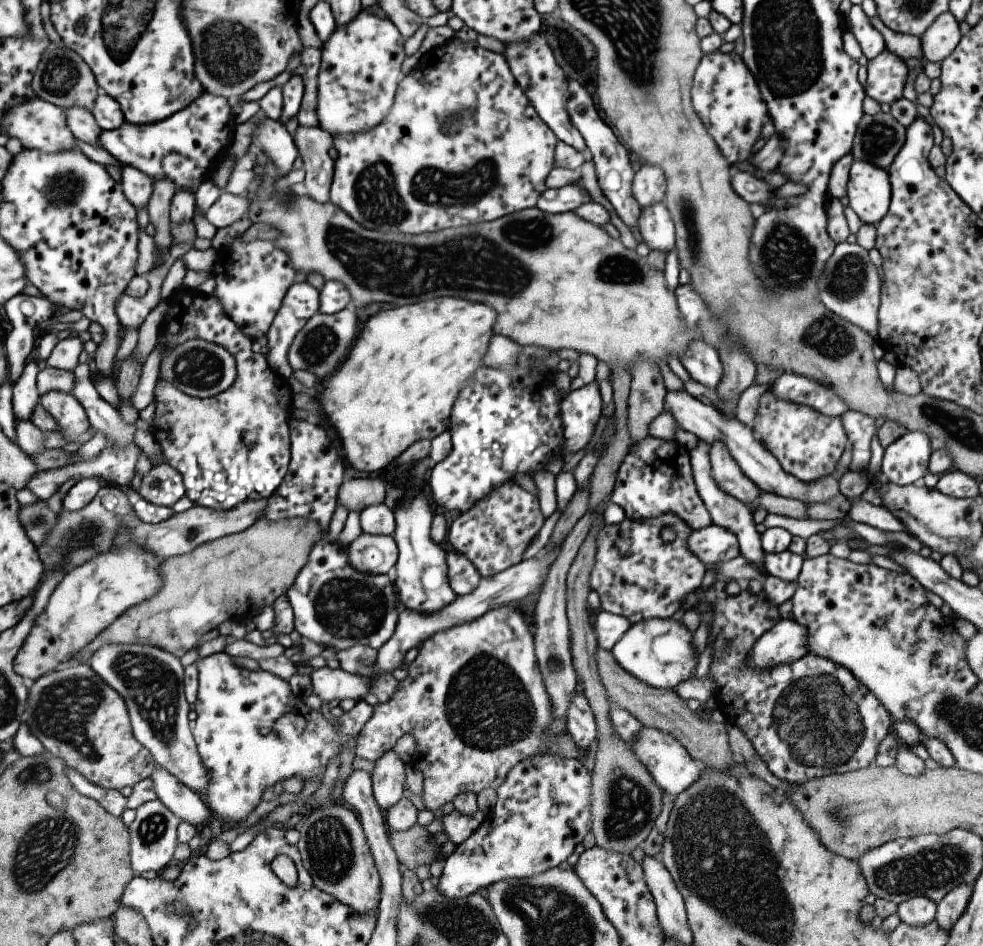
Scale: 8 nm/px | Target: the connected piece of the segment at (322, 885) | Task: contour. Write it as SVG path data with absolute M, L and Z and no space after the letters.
M341 801L335 802L329 808L312 808L311 812L303 817L294 832L298 838L295 845L302 865L309 873L313 886L330 894L335 900L339 900L341 904L347 904L357 914L367 914L367 912L375 910L379 900L380 878L361 822L354 811Z

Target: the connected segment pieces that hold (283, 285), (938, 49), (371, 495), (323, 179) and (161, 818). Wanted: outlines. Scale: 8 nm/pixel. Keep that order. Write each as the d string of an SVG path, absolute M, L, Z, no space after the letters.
M235 236L223 249L216 251L209 277L215 280L213 298L219 302L219 306L227 314L226 317L236 323L239 330L251 340L266 334L281 306L283 295L292 283L298 280L297 273L283 250L273 246L271 241L255 238L244 243L240 236Z
M949 11L940 14L920 36L924 61L940 64L955 50L961 37L953 15Z
M351 478L337 490L337 504L347 512L361 512L369 506L383 503L386 482L380 478Z
M298 125L292 139L302 158L305 194L315 202L329 202L334 161L329 158L328 150L333 137L318 126Z
M157 799L136 808L135 818L128 826L130 866L135 876L149 870L159 874L171 862L178 843L176 828L179 823L180 820Z

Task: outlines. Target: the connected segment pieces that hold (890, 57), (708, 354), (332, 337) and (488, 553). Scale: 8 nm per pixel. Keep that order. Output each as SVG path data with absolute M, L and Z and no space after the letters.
M887 48L867 61L864 92L880 105L890 104L902 97L907 80L907 66Z
M701 339L687 346L679 362L687 371L689 378L705 388L713 389L721 380L723 369L716 350L711 345L703 343Z
M346 306L335 314L313 314L301 330L295 334L287 349L287 362L294 370L307 370L318 380L335 370L349 353L350 346L357 334L357 316L353 308Z
M511 480L491 490L467 512L450 518L447 540L457 553L469 559L481 577L489 578L523 559L525 548L539 532L543 521L537 495L526 492Z

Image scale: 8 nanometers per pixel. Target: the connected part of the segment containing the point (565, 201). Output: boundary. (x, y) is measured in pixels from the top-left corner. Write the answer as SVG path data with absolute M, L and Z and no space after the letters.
M568 184L556 189L543 190L535 202L535 208L547 214L559 214L573 211L587 200L590 198L583 188L579 188L577 184Z

